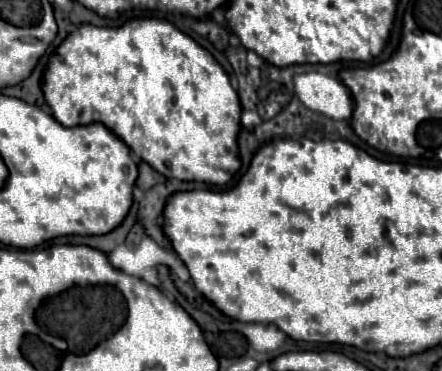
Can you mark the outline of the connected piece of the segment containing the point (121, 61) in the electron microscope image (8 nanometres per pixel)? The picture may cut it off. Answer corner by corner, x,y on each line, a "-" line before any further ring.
132,19
132,21
124,23
122,27
82,25
76,33
70,33
68,39
50,57
50,65
46,67
46,73
44,73
44,97
46,97
46,103
50,105
50,109
54,111
54,117
62,125
74,127
74,125
102,123
120,141
124,141
136,157
140,157
142,161
146,161
150,167
154,167
158,173
162,173
166,177
174,177
174,179
180,179
180,181
202,181
202,183
210,183
210,185
226,185
234,177
230,173
236,173
242,167
242,159
240,159
240,153
238,153
238,133
240,133
242,107
240,107
240,99
238,99
238,95
236,95
236,91
230,83
230,77
226,75
222,65
204,47
200,47
194,39
190,39
188,35
178,31
168,21
162,21
162,19

